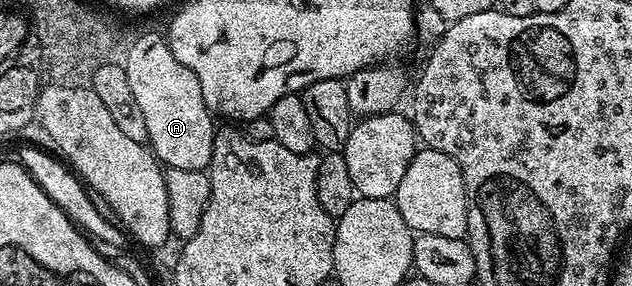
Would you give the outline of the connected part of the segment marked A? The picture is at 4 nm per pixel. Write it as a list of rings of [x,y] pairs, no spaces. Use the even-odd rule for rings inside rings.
[[[154,31],[140,36],[134,44],[131,42],[127,46],[124,66],[128,73],[128,86],[144,112],[148,129],[146,143],[158,162],[176,169],[206,171],[212,157],[216,119],[206,107],[196,73],[192,73],[188,65],[180,65],[167,36],[157,35]]]

